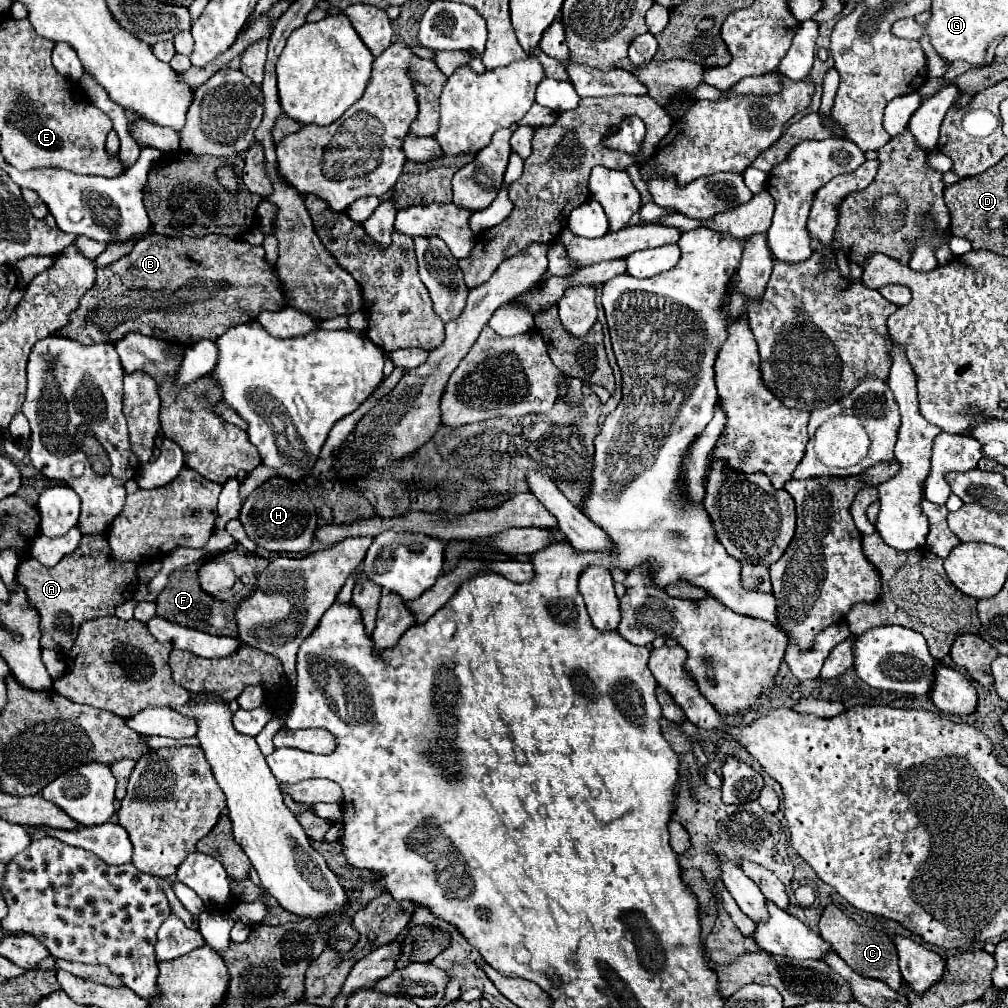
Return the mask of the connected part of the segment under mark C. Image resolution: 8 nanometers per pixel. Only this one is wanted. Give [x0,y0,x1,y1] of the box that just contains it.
[819,904,901,990]

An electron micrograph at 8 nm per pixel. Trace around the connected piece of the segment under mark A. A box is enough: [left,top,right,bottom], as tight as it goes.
[17,534,137,656]

